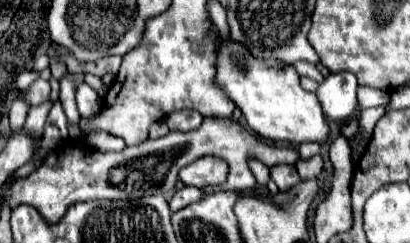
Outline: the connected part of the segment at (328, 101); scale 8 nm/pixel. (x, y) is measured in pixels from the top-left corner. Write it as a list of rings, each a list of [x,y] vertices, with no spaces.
[[[338,72],[324,78],[324,82],[316,90],[324,114],[338,122],[346,122],[354,118],[358,108],[356,88],[358,82],[352,72]]]

